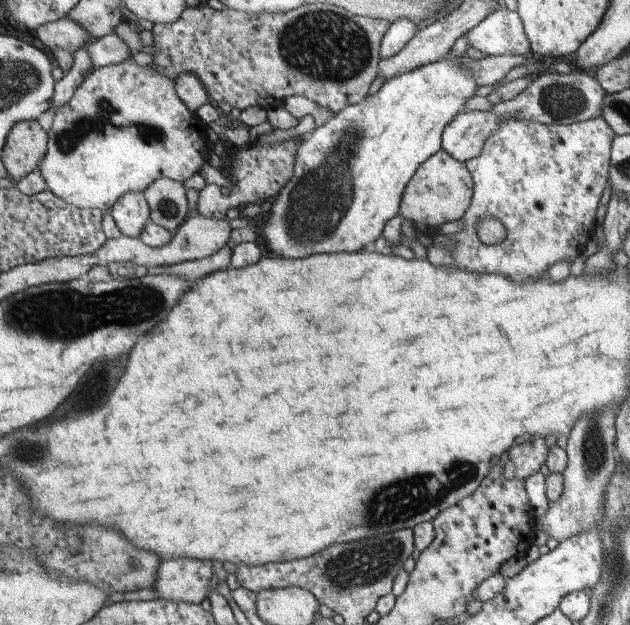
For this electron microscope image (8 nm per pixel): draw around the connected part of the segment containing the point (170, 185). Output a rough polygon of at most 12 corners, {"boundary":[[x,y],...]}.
{"boundary":[[163,177],[142,191],[150,221],[174,235],[186,219],[182,182]]}

